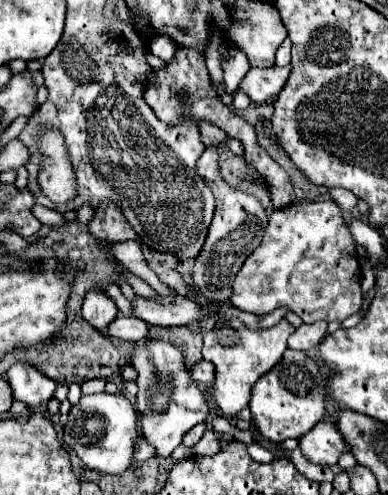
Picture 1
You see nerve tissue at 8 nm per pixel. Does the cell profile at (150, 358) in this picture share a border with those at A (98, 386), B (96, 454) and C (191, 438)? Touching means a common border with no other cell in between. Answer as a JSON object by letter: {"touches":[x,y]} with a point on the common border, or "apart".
{"A":"apart","B":{"touches":[137,417]},"C":{"touches":[190,429]}}

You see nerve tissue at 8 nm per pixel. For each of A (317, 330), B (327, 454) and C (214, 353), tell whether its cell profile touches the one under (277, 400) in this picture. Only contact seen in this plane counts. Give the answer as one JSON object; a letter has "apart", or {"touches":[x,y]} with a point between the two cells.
{"A":{"touches":[296,350]},"B":{"touches":[310,429]},"C":{"touches":[263,375]}}

